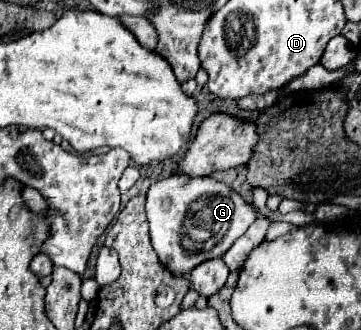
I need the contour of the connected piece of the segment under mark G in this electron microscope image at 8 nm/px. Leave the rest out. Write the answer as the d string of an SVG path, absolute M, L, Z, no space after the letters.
M169 176L153 184L147 192L147 220L151 228L151 244L159 262L171 276L185 276L195 266L221 258L237 238L255 222L255 210L231 186L215 178Z

